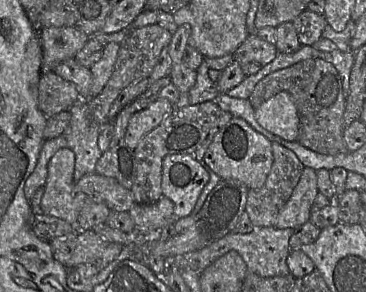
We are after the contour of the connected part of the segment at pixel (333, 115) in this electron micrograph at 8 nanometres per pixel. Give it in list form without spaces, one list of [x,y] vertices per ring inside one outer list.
[[[315,58],[303,60],[290,67],[272,72],[256,84],[248,100],[252,107],[257,109],[282,91],[290,93],[295,102],[300,120],[297,141],[302,146],[323,155],[339,155],[349,152],[343,140],[346,96],[339,73],[333,64]]]

